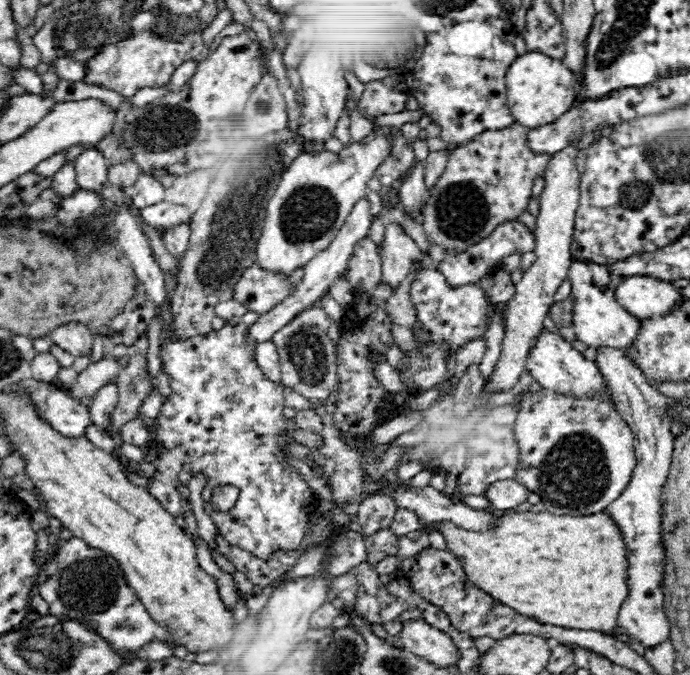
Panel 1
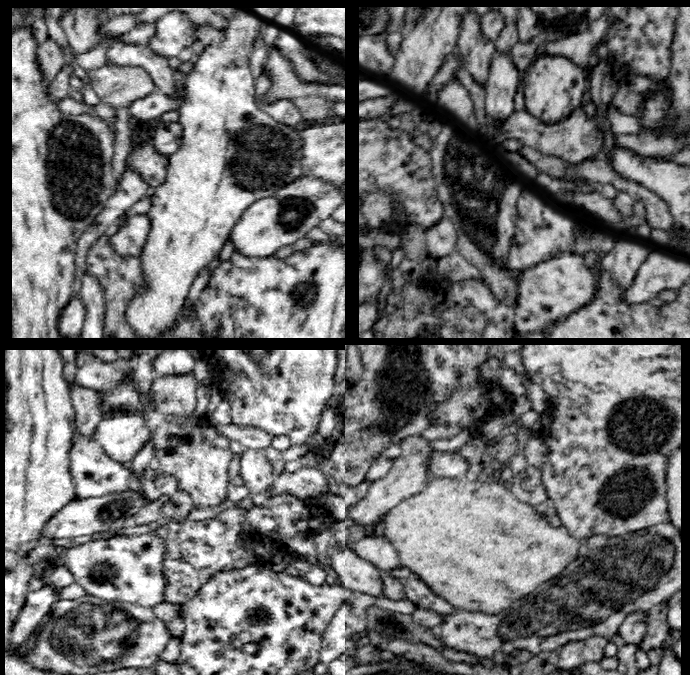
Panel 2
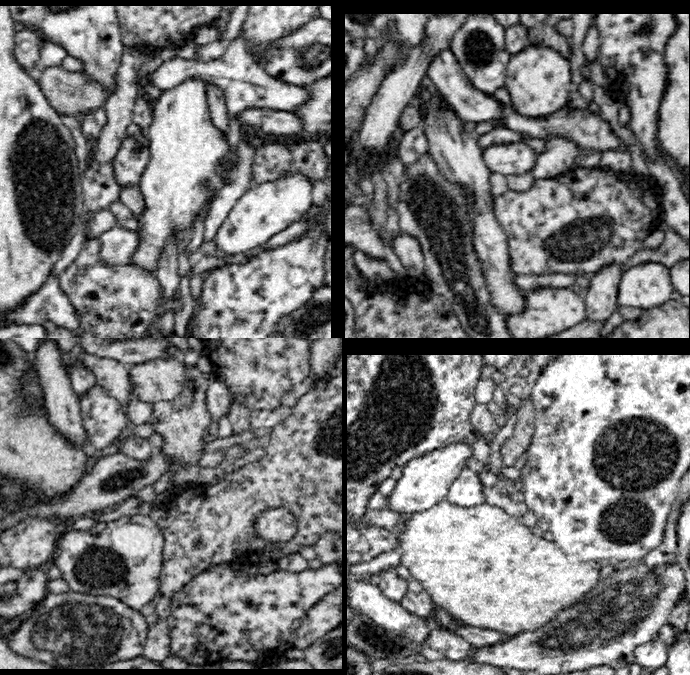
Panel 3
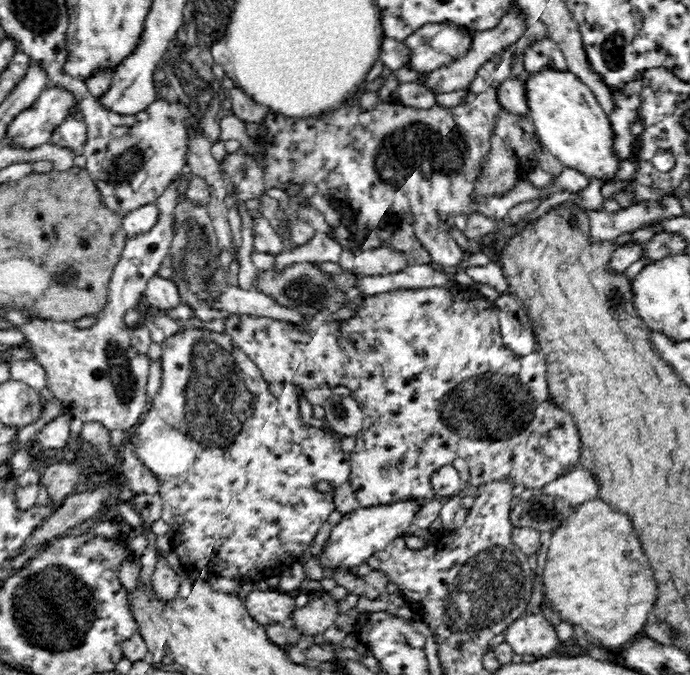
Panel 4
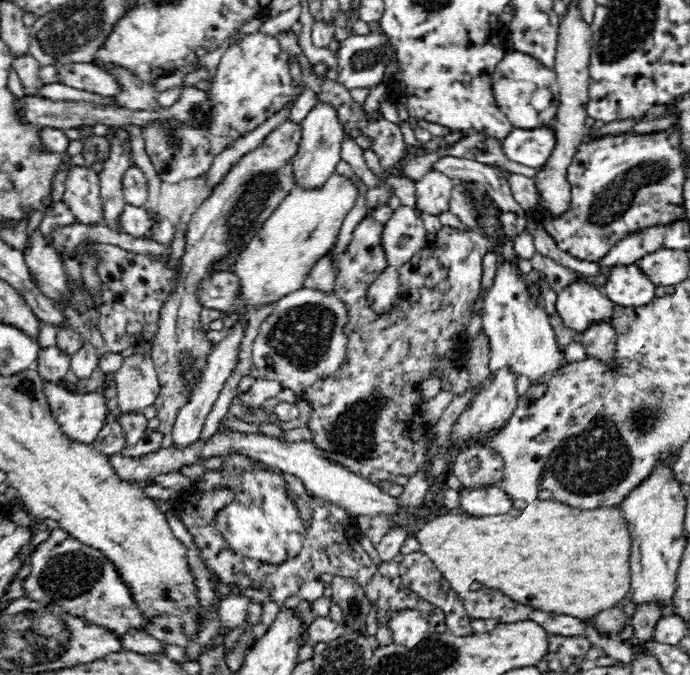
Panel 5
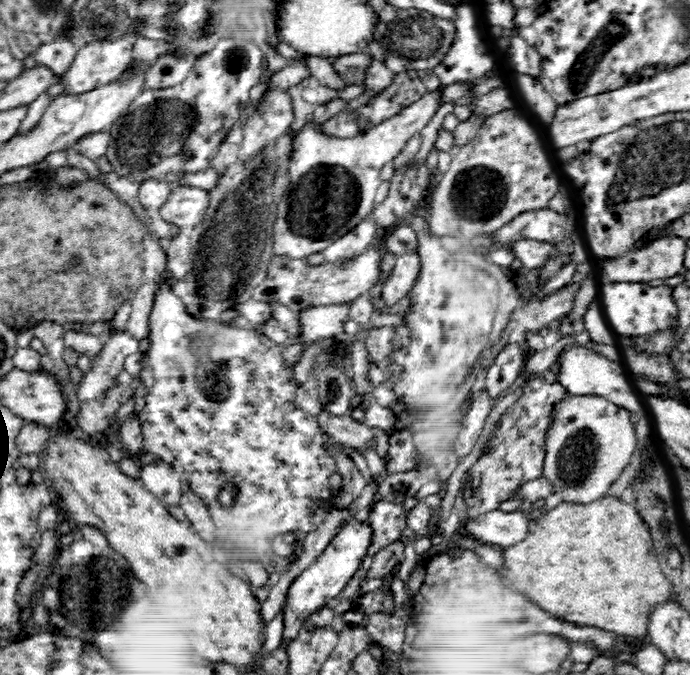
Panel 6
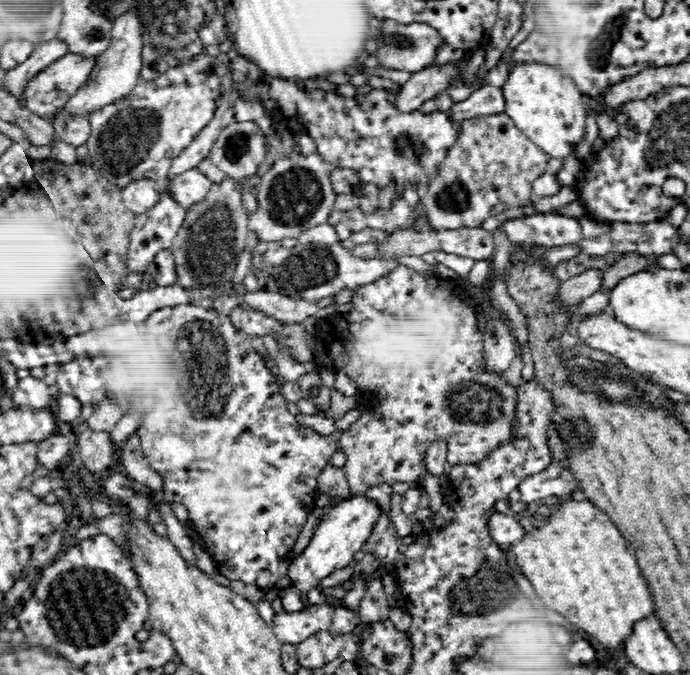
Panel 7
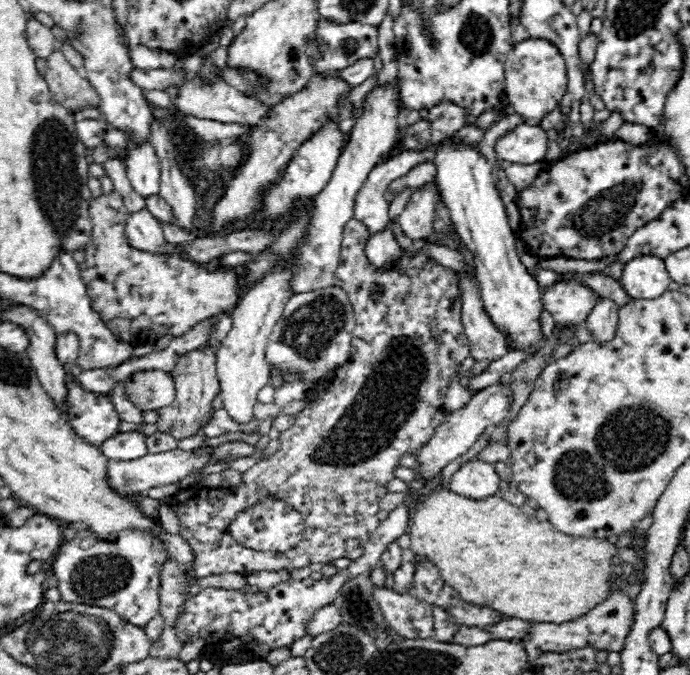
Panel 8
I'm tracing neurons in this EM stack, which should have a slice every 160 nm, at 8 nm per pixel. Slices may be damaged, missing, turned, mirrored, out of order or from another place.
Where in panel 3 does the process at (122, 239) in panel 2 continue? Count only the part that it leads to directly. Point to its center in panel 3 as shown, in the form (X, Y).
(116, 245)

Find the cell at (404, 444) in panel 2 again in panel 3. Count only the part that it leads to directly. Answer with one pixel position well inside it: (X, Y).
(425, 480)

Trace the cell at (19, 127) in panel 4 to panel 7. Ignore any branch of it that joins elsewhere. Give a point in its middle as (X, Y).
(51, 90)

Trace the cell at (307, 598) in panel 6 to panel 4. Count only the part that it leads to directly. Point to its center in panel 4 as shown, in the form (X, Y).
(363, 532)

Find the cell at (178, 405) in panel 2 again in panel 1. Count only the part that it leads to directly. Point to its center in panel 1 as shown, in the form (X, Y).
(135, 383)

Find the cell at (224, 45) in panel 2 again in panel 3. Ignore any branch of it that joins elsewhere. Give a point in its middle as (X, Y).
(191, 160)

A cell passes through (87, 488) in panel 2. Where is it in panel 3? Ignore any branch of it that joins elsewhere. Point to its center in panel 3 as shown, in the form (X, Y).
(63, 407)

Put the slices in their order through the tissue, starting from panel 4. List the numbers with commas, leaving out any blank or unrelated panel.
4, 7, 6, 1, 5, 8, 3, 2

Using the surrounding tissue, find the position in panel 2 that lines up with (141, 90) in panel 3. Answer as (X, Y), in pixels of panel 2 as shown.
(171, 87)

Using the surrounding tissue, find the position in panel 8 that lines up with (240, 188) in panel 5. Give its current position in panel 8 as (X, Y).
(248, 172)

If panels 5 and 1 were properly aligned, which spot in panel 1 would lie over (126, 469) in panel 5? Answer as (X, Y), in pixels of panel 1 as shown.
(130, 469)

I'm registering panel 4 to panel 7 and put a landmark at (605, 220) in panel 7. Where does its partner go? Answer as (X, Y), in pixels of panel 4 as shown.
(620, 210)

